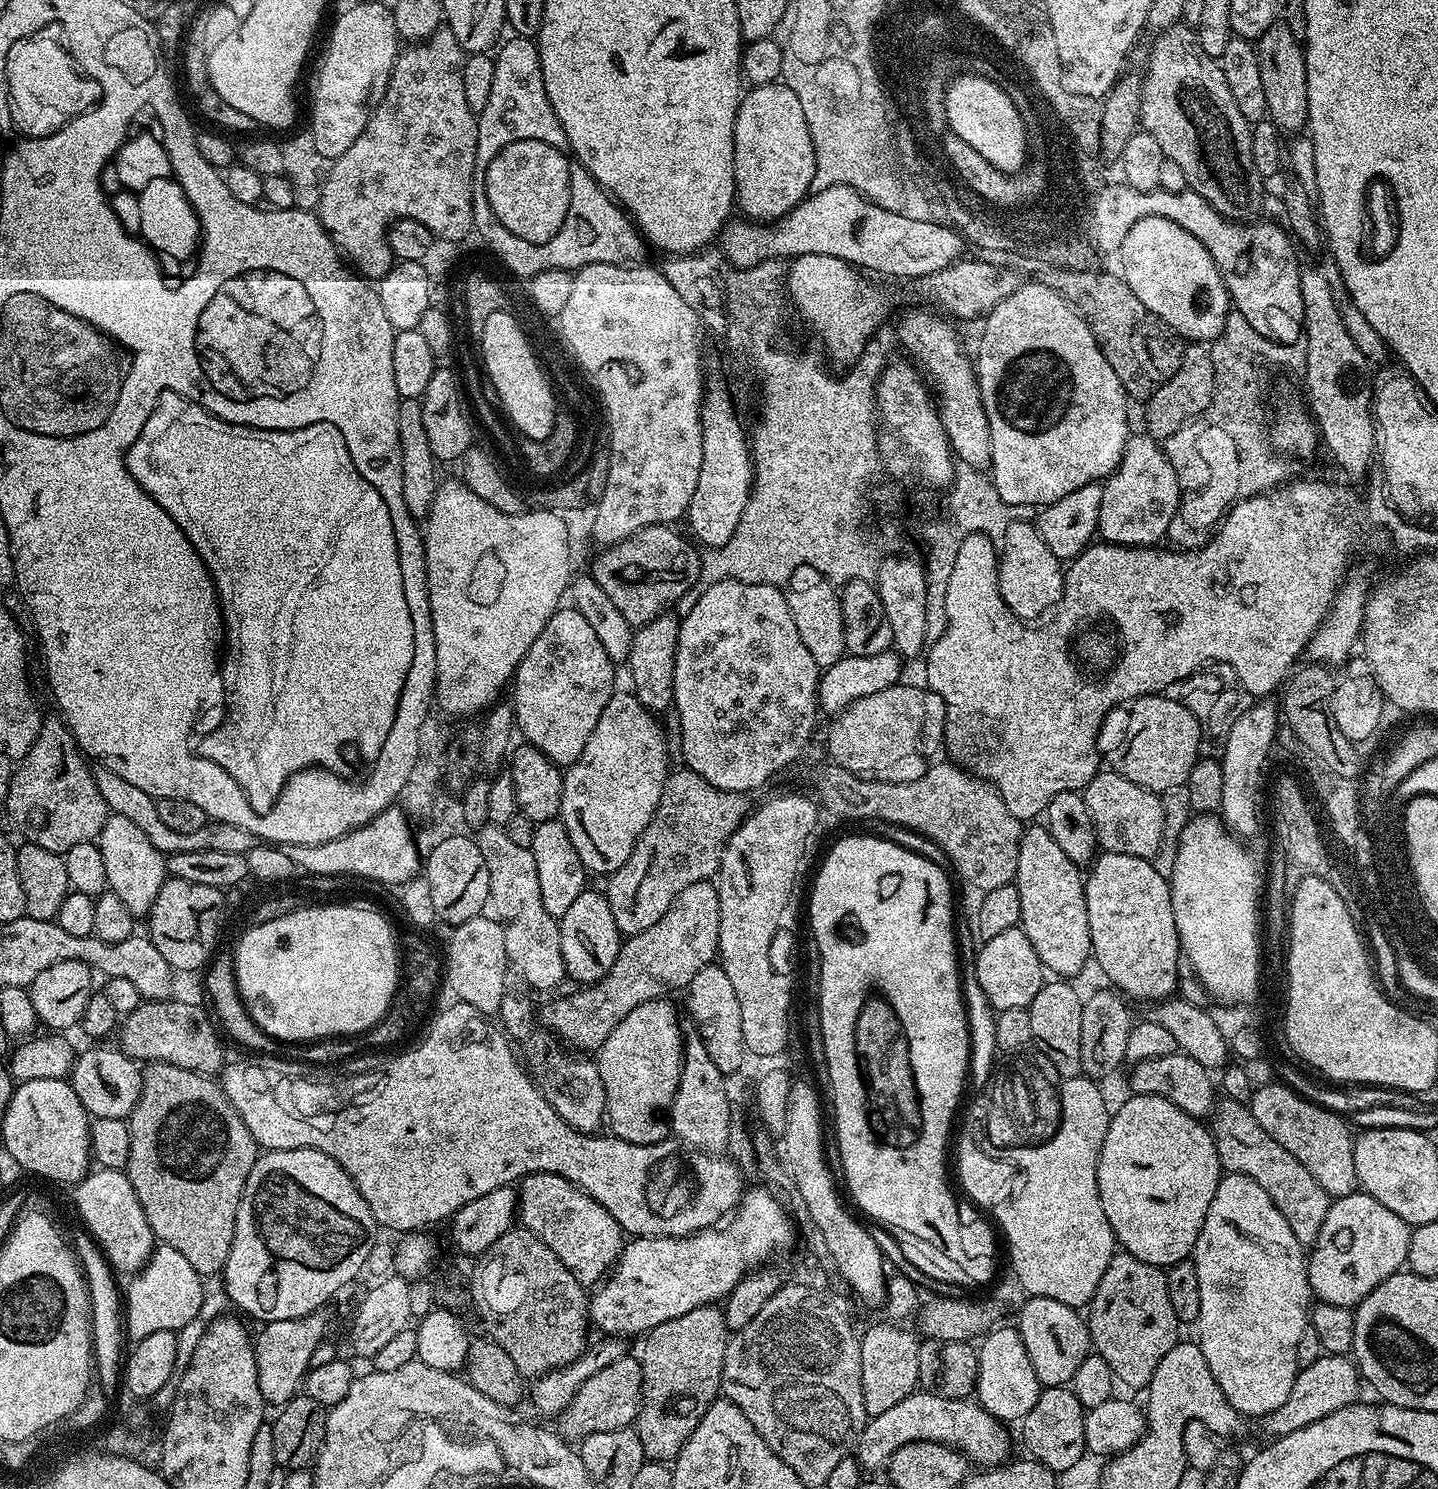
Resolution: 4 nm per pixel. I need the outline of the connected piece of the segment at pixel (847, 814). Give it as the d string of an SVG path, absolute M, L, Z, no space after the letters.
M951 762L943 763L933 763L922 778L905 784L863 780L842 767L828 764L816 774L816 796L825 813L833 812L855 822L878 818L933 840L947 862L956 867L957 874L970 887L977 888L977 893L1013 883L1025 825L1006 810L992 784Z

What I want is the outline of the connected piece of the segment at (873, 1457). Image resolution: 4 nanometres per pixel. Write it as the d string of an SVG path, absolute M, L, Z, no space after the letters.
M917 1390L902 1398L898 1406L869 1419L856 1442L854 1455L861 1469L883 1469L888 1459L902 1446L925 1440L957 1448L973 1465L1000 1466L1009 1459L1008 1432L1004 1428L1007 1427L1001 1421L995 1420L986 1409L971 1399L951 1400L936 1390Z

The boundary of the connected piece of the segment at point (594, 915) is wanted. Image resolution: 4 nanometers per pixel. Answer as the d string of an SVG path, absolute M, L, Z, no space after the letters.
M586 890L574 898L570 910L558 917L560 926L560 945L564 970L569 977L577 980L577 985L595 984L614 966L614 958L618 958L622 937L614 922L614 914L610 914L610 902L603 891Z

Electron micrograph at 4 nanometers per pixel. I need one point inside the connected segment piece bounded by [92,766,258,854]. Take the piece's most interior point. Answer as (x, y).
(122, 798)

